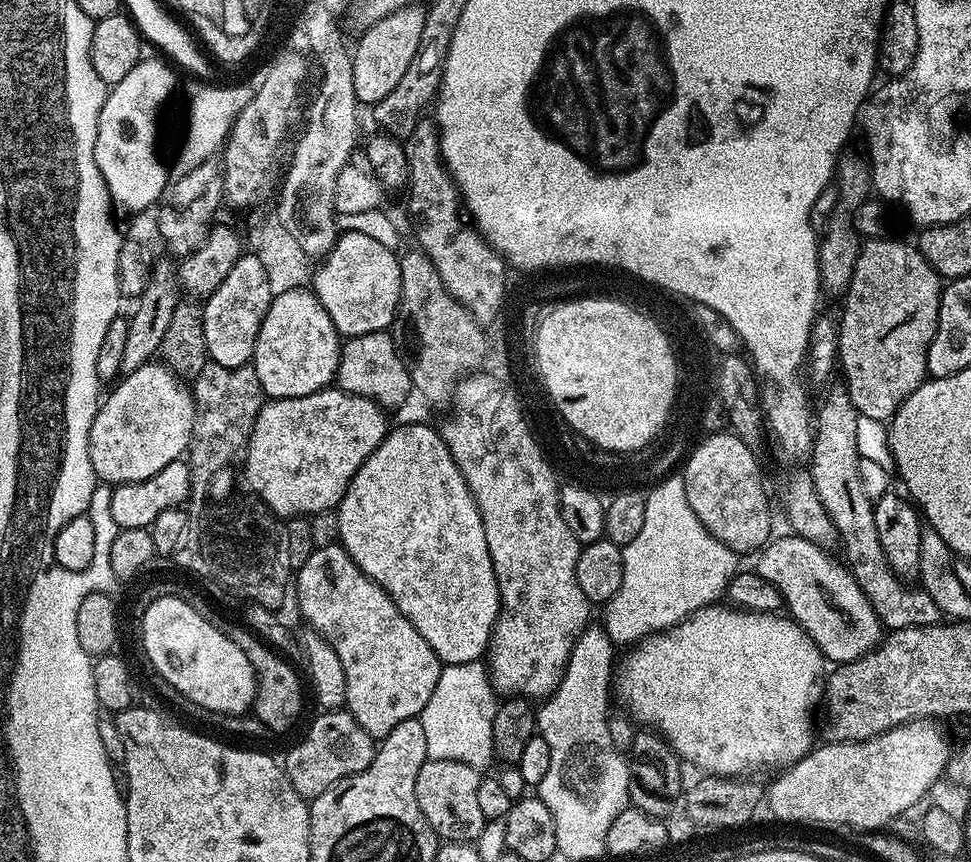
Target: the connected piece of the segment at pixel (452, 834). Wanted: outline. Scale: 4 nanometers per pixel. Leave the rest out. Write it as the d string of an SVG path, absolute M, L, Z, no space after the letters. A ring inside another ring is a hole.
M425 760L422 770L418 770L418 782L414 782L414 794L418 794L418 806L437 837L448 842L472 842L478 834L482 834L482 826L486 821L478 806L478 786L481 779L481 769L461 760Z

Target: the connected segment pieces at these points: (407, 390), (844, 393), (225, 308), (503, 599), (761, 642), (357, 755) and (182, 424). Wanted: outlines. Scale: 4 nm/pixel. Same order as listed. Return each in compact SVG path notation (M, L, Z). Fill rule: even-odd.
M377 334L374 336L358 336L349 339L340 350L340 364L336 368L335 383L352 398L359 398L365 402L371 402L381 409L400 408L408 400L408 395L413 395L414 385L409 369L404 368L400 356L396 353L396 344L388 337L388 334Z
M843 386L831 388L827 389L827 391L829 390L828 397L825 398L824 405L821 408L819 405L814 416L814 443L810 449L810 457L812 456L810 475L816 487L818 498L822 502L822 506L826 508L830 522L834 524L839 547L841 549L844 547L843 563L858 582L862 594L866 594L870 606L874 606L881 625L885 629L921 628L922 626L939 624L942 620L942 613L938 610L938 606L934 606L934 598L930 598L930 594L926 594L923 588L901 580L890 566L890 562L886 562L886 554L882 554L882 542L878 542L878 530L874 526L874 514L872 513L874 504L873 501L868 499L860 477L861 457L857 443L860 411L850 402L850 394L847 388Z
M242 254L234 262L225 280L203 305L208 359L223 368L246 368L253 363L252 355L258 342L258 330L273 302L266 270L256 254Z
M484 393L474 407L469 407L454 413L445 422L442 439L480 511L500 591L500 617L492 631L486 664L497 693L536 702L551 696L560 685L572 648L589 627L591 620L588 619L594 611L586 594L582 594L582 586L578 586L576 571L582 545L572 541L561 524L550 469L541 463L540 454L533 447L517 411L499 396Z
M709 606L700 608L693 616L669 628L667 632L660 632L647 637L635 646L629 647L624 656L624 661L619 661L614 672L614 692L620 695L620 700L625 704L627 715L637 725L647 726L663 736L672 745L672 751L681 761L689 765L701 767L707 765L714 768L716 774L728 777L742 776L745 773L755 773L768 767L780 765L793 765L808 755L814 747L812 741L812 715L817 715L818 705L826 692L826 661L824 655L808 633L796 623L795 620L784 614L770 612L746 612L731 606Z
M324 710L321 716L308 728L308 733L288 752L288 761L283 761L284 773L288 780L305 798L314 798L322 794L330 785L342 778L358 774L370 766L376 757L377 741L358 726L358 722L347 710Z
M160 362L144 364L115 385L112 397L99 405L90 426L88 453L97 481L111 486L142 484L189 451L196 402L193 393L182 385L175 373Z

